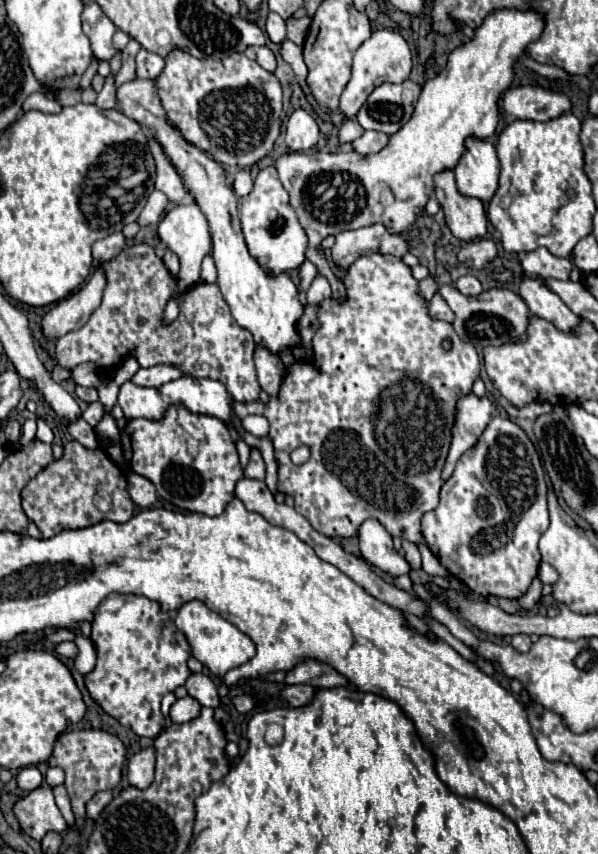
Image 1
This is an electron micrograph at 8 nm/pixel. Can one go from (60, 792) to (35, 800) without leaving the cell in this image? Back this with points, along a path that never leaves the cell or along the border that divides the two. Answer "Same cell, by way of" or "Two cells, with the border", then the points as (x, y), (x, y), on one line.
Two cells, with the border (53, 788), (55, 802), (57, 803), (58, 809), (60, 809), (60, 811), (62, 812), (64, 819), (67, 821), (70, 832)

